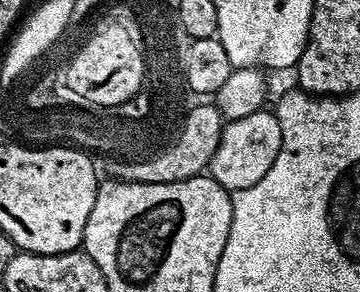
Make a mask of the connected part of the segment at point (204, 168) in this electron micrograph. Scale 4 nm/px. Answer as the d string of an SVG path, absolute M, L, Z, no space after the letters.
M199 102L195 109L186 113L178 136L157 157L149 160L132 160L119 162L114 175L120 180L135 180L138 184L168 184L169 182L185 182L194 176L204 175L208 171L213 154L221 142L223 125L222 114L216 110L214 103Z

